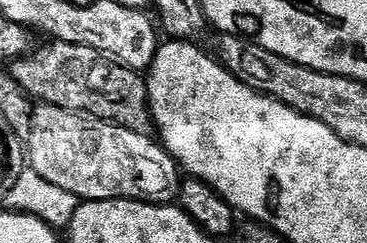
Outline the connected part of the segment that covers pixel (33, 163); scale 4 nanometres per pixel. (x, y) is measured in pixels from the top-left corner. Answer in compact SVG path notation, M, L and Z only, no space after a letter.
M35 104L34 114L30 120L30 132L28 134L28 165L29 168L36 171L36 175L48 179L48 183L53 183L56 187L61 187L63 191L72 191L79 202L83 201L144 201L147 205L168 205L177 202L178 188L181 187L183 178L178 177L180 166L177 161L171 157L165 147L163 147L153 136L145 137L136 131L128 131L124 127L115 125L113 121L102 121L98 117L87 117L84 113L73 113L64 107L55 105Z

